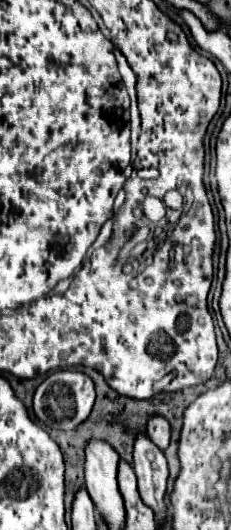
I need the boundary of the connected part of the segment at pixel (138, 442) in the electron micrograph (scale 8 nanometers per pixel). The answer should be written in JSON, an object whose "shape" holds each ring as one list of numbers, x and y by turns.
{"shape":[[146,432,134,434,134,472,138,476,138,490,142,500,158,514,164,514,164,494,168,466,164,452,148,440]]}

